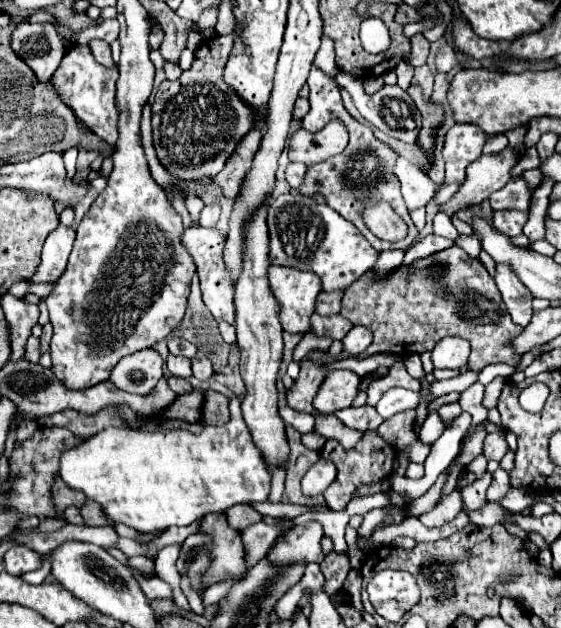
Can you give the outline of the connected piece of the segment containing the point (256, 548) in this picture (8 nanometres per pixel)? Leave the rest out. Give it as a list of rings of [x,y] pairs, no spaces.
[[[263,521],[241,529],[241,537],[243,537],[247,553],[249,553],[249,569],[251,569],[251,565],[257,565],[257,561],[261,557],[267,555],[277,533],[279,533],[279,529],[275,525],[267,525]]]

